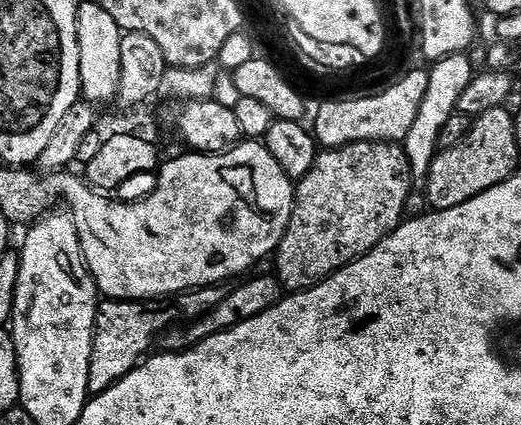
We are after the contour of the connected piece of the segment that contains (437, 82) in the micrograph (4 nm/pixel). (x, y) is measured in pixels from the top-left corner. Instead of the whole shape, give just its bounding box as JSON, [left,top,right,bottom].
[403,53,475,183]

